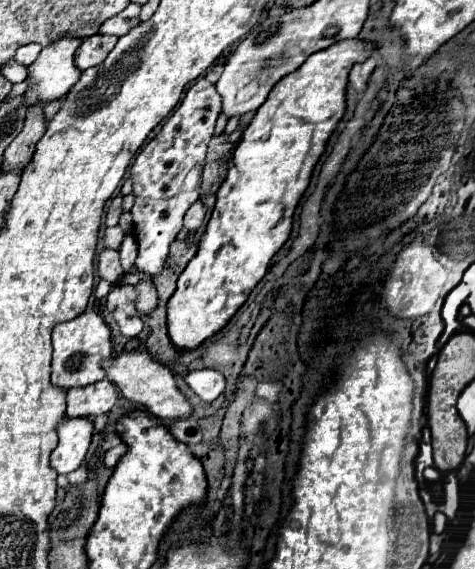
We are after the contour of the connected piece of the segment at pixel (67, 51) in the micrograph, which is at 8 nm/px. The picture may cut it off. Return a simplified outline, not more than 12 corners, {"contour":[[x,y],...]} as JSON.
{"contour":[[62,35],[26,67],[26,111],[64,97],[80,79],[82,37]]}

